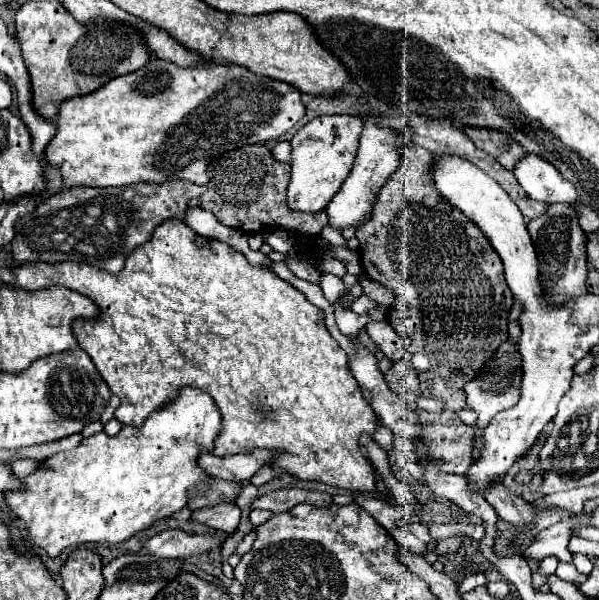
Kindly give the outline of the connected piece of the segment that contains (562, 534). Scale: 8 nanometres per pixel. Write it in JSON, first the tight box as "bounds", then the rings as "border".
{"bounds":[522,515,582,563],"border":[[[576,515],[576,517],[570,517],[566,521],[560,521],[544,531],[540,531],[534,539],[532,545],[528,545],[524,551],[522,551],[522,557],[524,559],[534,559],[534,561],[542,561],[544,557],[556,557],[558,561],[562,563],[572,563],[572,555],[570,551],[566,549],[568,547],[568,541],[570,541],[570,535],[574,531],[574,527],[582,521],[582,515]]]}

